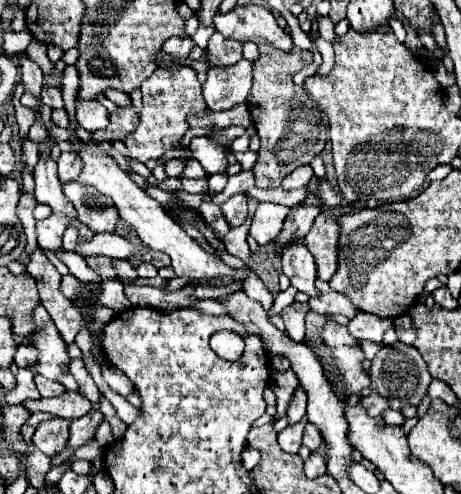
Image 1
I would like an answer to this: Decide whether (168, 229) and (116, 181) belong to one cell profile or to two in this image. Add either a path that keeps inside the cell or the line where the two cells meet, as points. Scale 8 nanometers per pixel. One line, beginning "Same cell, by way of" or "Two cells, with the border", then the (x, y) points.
Same cell, by way of (143, 205)

